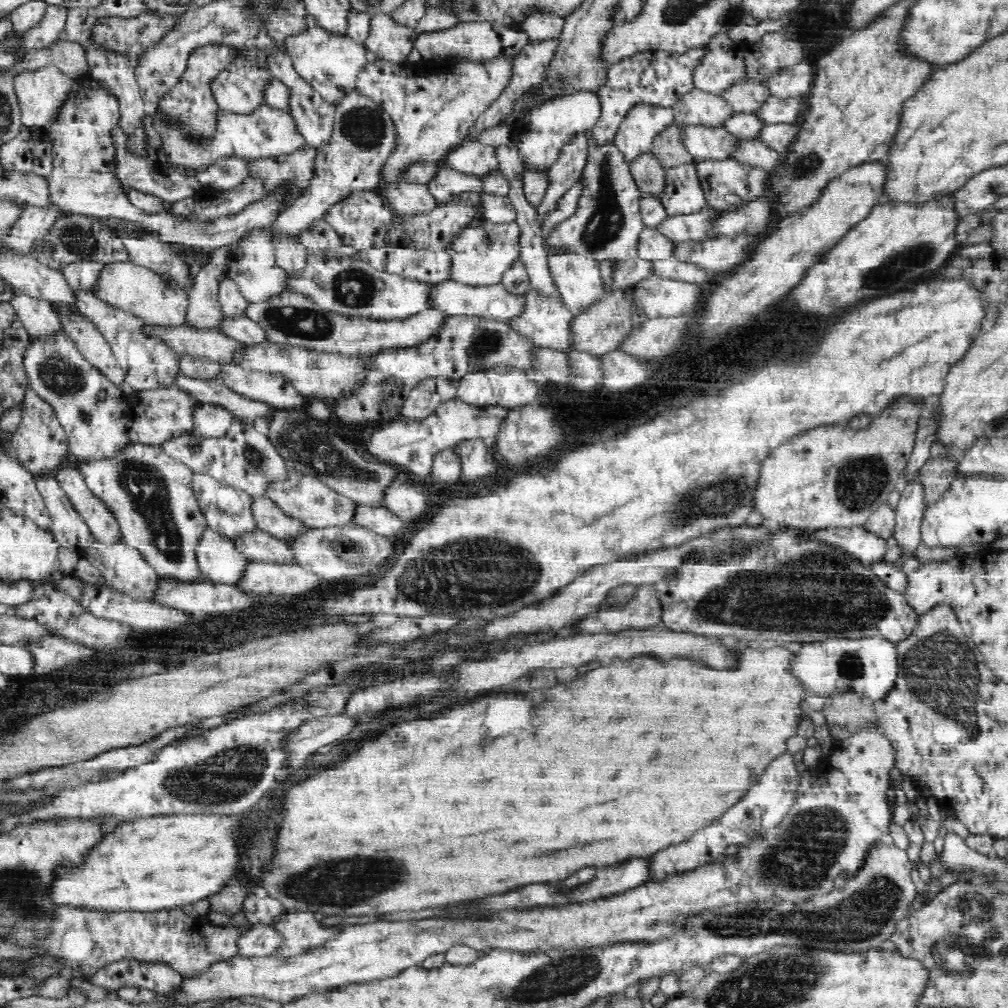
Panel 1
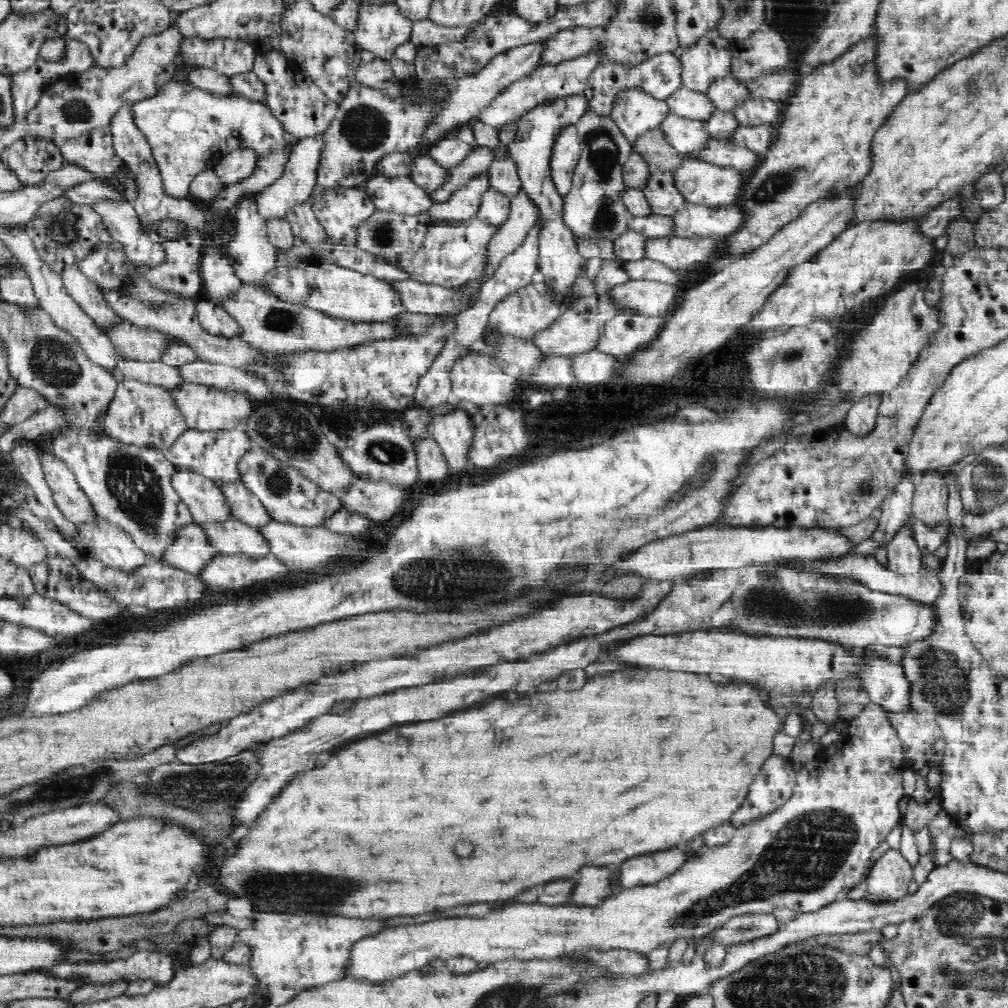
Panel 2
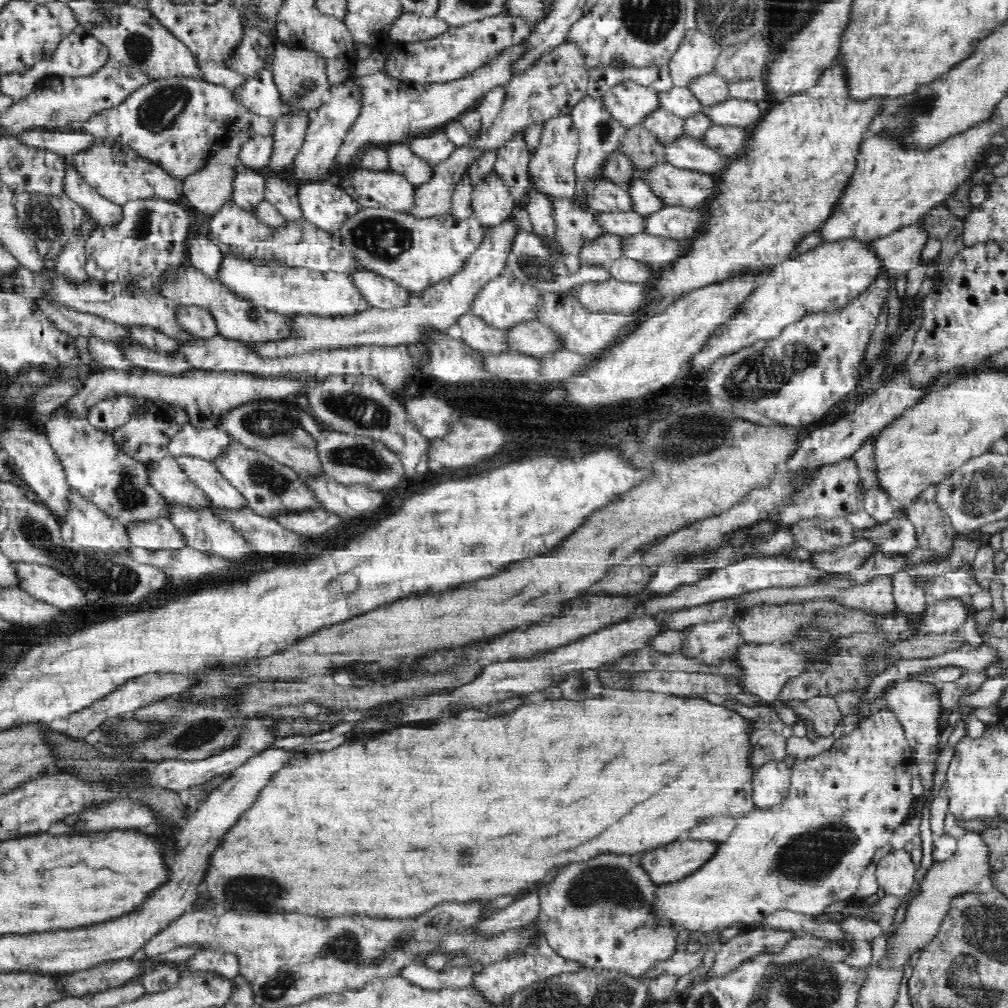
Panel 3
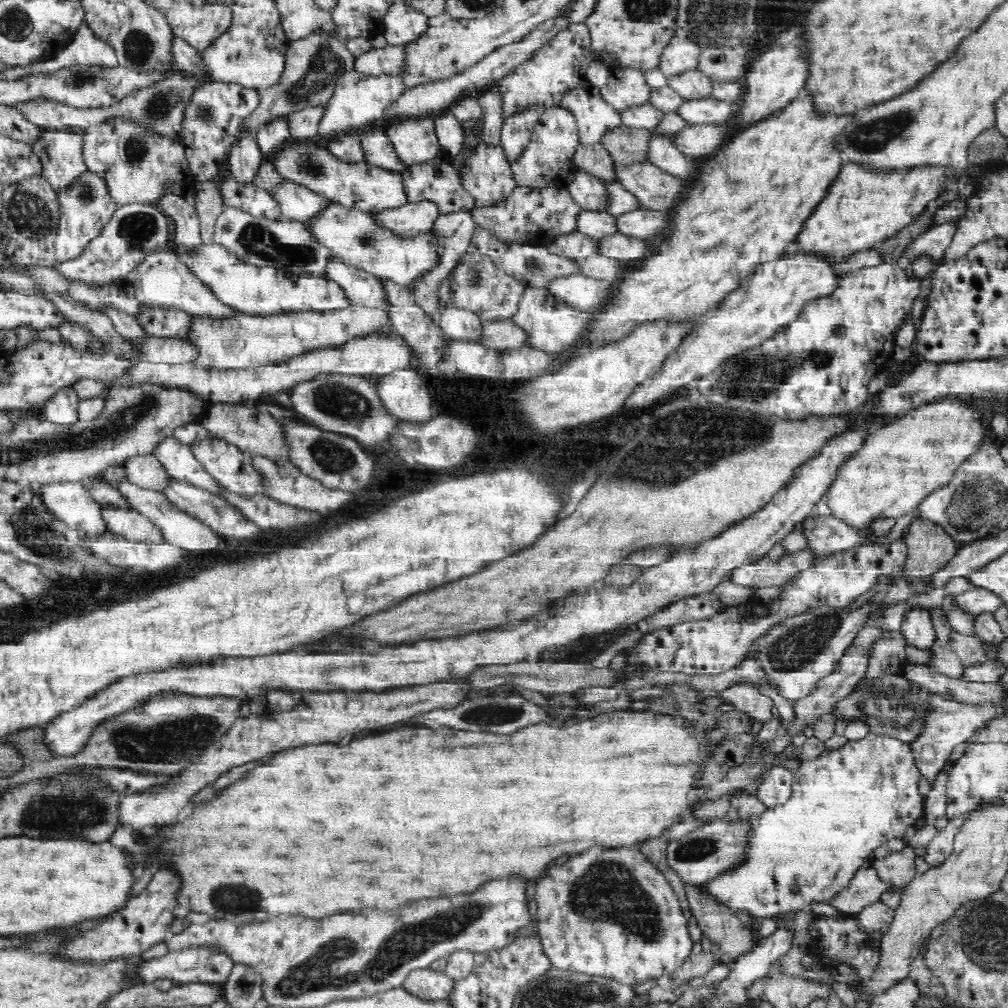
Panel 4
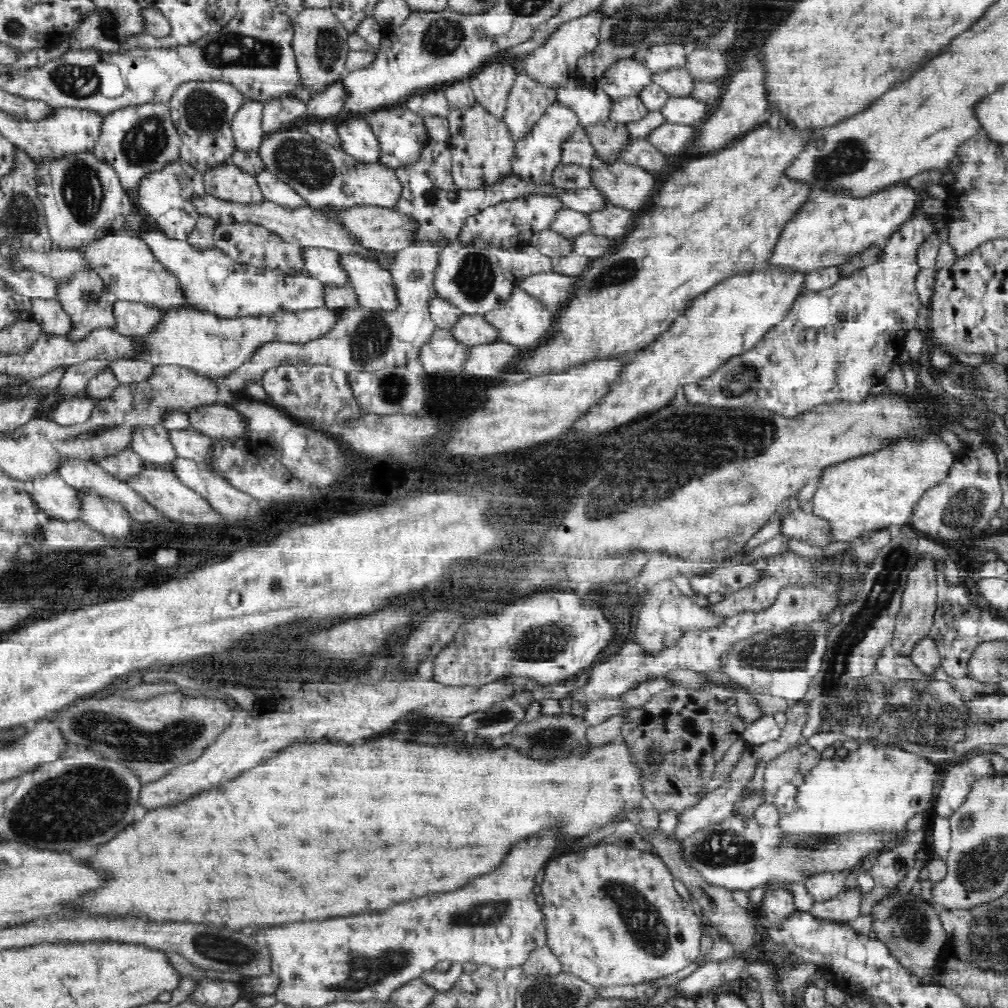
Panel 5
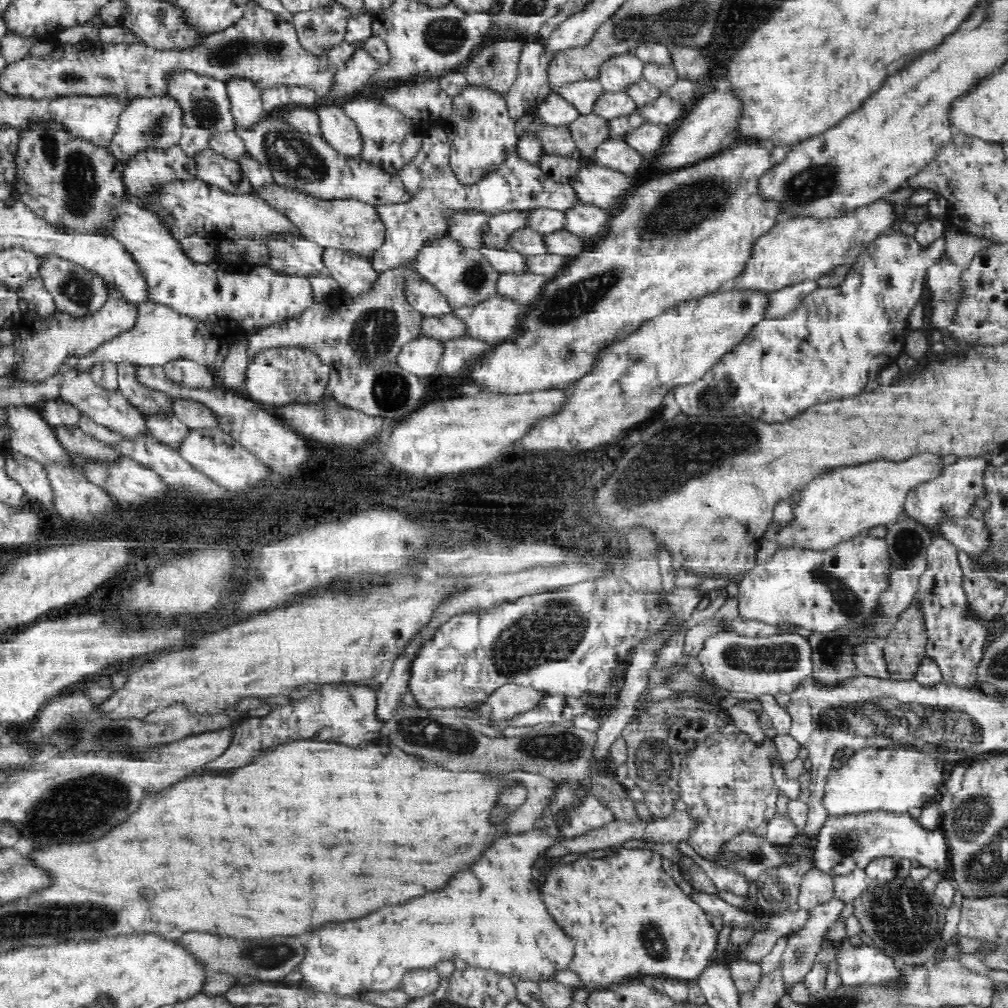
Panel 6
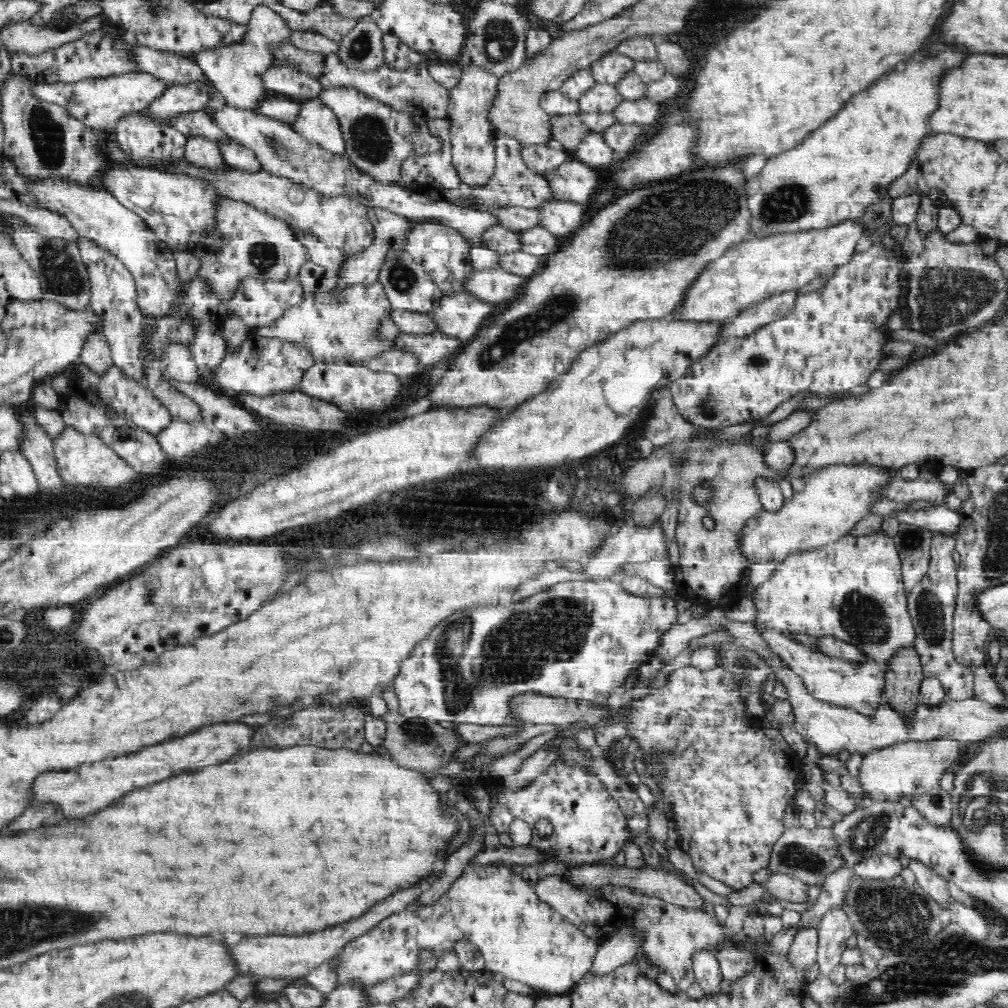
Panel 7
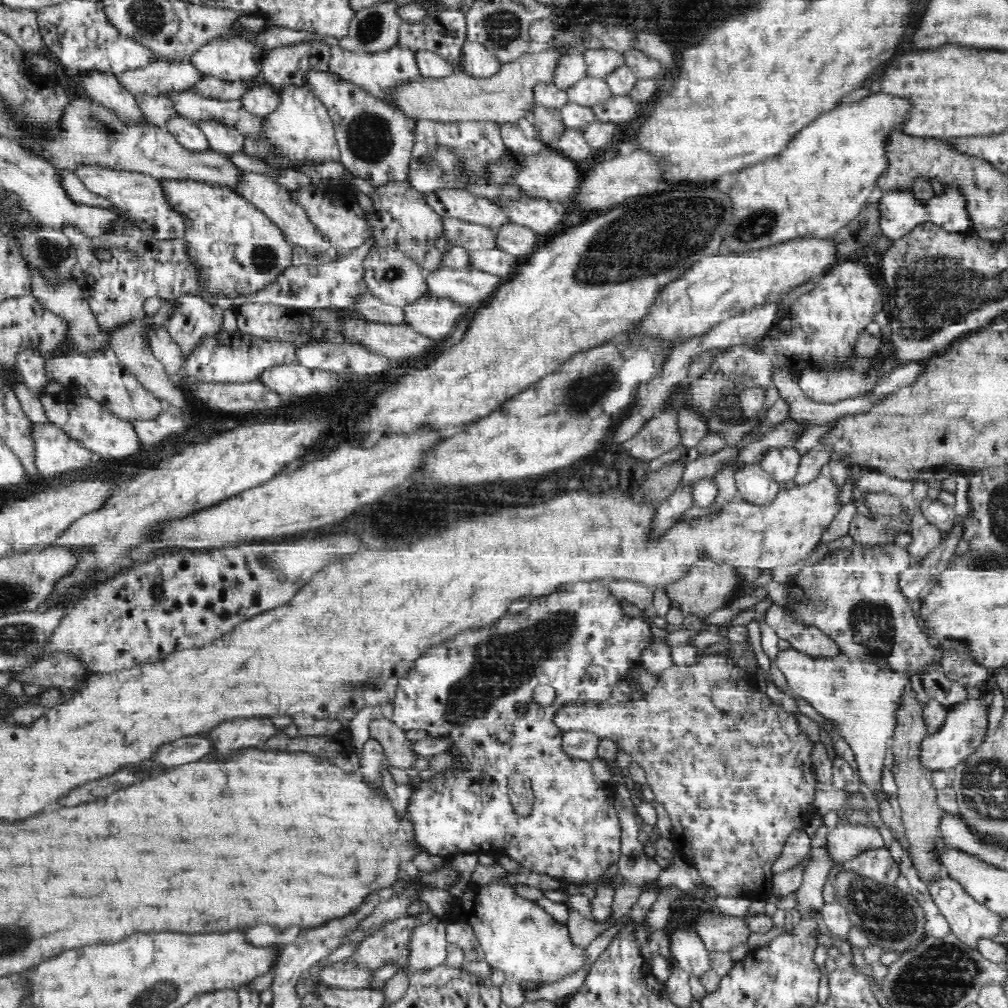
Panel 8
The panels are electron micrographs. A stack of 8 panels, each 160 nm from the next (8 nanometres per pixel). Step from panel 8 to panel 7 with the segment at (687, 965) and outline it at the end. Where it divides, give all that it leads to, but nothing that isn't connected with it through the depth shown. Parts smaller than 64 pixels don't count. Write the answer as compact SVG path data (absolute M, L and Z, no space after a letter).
M698 952L692 956L695 982L705 992L706 997L722 993L722 969L714 952Z

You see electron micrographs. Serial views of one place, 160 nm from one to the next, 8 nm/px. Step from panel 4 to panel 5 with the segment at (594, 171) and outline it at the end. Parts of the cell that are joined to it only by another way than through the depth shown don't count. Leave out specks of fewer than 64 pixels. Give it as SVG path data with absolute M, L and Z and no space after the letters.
M579 126L569 142L562 147L562 157L564 165L579 165L592 174L593 164L597 160L596 149L584 128Z

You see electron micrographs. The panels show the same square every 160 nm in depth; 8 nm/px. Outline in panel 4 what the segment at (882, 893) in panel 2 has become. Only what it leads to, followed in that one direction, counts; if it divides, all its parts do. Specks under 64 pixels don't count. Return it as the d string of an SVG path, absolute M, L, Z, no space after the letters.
M904 847L885 858L874 859L872 865L889 890L901 892L914 880L915 853L912 847Z

